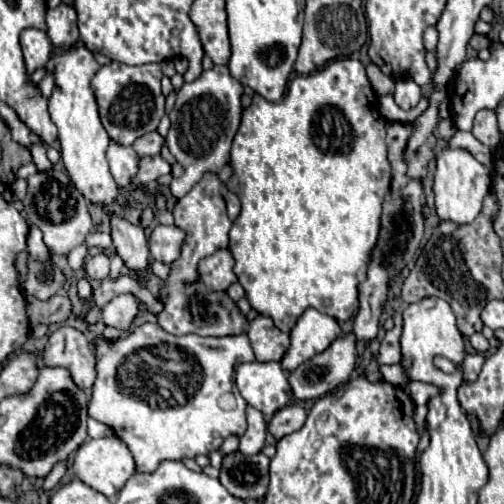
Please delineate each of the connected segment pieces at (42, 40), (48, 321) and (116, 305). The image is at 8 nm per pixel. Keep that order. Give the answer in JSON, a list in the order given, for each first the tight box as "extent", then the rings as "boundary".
[{"extent":[20,29,52,73],"boundary":[[[24,29],[20,33],[20,47],[24,53],[24,63],[28,73],[44,67],[52,51],[52,43],[48,35],[38,29]]]},{"extent":[26,295,72,325],"boundary":[[[54,295],[48,301],[40,301],[36,297],[28,297],[26,313],[32,325],[44,323],[44,325],[56,325],[64,323],[72,313],[72,303],[68,295]]]},{"extent":[102,295,138,331],"boundary":[[[120,295],[120,297],[114,297],[108,305],[104,305],[104,309],[102,309],[102,321],[106,325],[110,325],[110,327],[126,331],[132,325],[136,313],[138,313],[138,301],[136,301],[136,297],[132,297],[132,295]]]}]

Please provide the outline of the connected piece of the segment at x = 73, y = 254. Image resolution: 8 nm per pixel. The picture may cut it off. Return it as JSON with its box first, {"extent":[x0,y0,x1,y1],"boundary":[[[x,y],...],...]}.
{"extent":[68,245,86,271],"boundary":[[[80,245],[80,247],[76,247],[76,249],[72,249],[70,253],[68,253],[68,265],[74,269],[74,271],[78,271],[80,267],[82,267],[82,263],[84,263],[84,257],[86,257],[86,245]]]}

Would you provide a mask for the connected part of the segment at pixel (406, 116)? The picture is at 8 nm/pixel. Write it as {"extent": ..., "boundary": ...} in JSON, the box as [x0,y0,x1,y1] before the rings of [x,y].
{"extent":[378,95,428,123],"boundary":[[[382,95],[382,97],[378,99],[378,103],[380,103],[380,113],[382,113],[388,121],[404,121],[404,123],[412,123],[412,121],[428,107],[428,99],[426,99],[426,97],[422,97],[422,101],[418,103],[418,107],[414,107],[414,109],[410,109],[410,111],[402,111],[402,109],[394,103],[392,95]]]}

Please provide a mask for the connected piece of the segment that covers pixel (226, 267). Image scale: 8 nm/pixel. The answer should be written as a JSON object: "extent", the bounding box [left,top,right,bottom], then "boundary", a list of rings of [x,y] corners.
{"extent":[200,249,238,291],"boundary":[[[222,249],[200,261],[200,275],[208,289],[226,291],[232,283],[238,281],[232,267],[234,267],[234,259],[230,251]]]}

